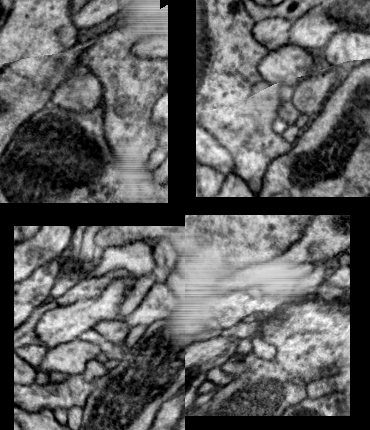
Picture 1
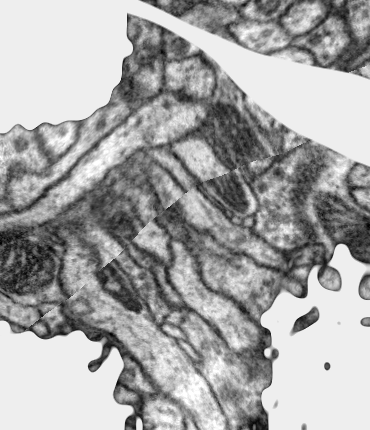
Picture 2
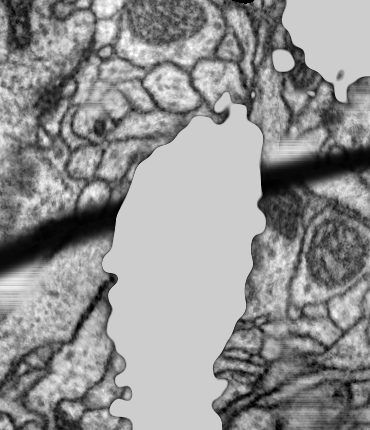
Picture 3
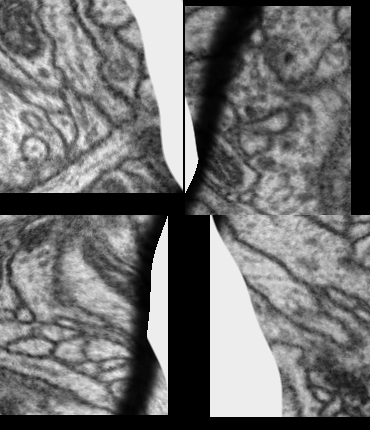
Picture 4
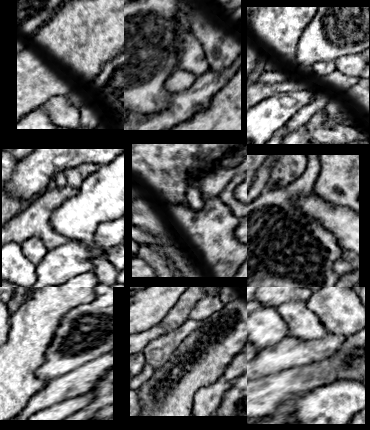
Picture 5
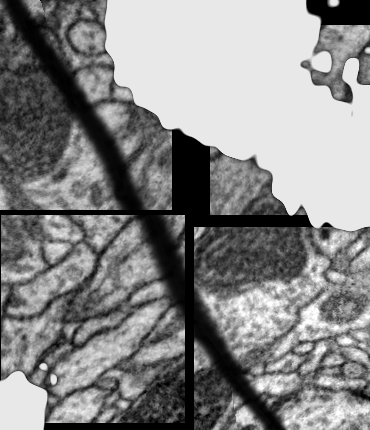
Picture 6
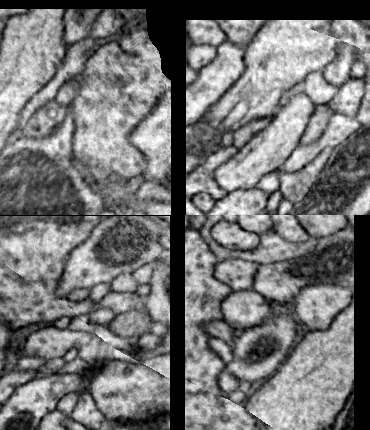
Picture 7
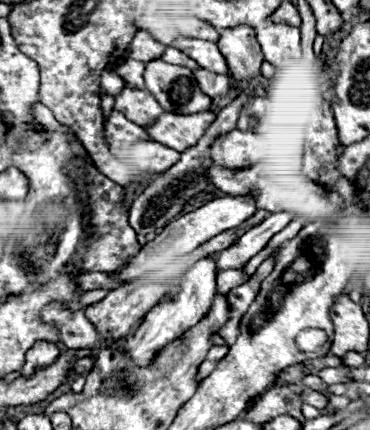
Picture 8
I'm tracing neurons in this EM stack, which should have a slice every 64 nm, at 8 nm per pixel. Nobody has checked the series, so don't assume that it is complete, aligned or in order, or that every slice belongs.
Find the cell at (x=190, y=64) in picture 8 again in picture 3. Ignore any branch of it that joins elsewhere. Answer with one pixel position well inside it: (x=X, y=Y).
(x=99, y=88)

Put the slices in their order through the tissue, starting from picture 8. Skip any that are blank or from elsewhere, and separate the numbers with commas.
8, 2, 4, 3, 5, 7, 6, 1

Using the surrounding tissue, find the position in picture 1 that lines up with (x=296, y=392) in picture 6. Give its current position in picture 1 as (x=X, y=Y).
(x=289, y=314)

